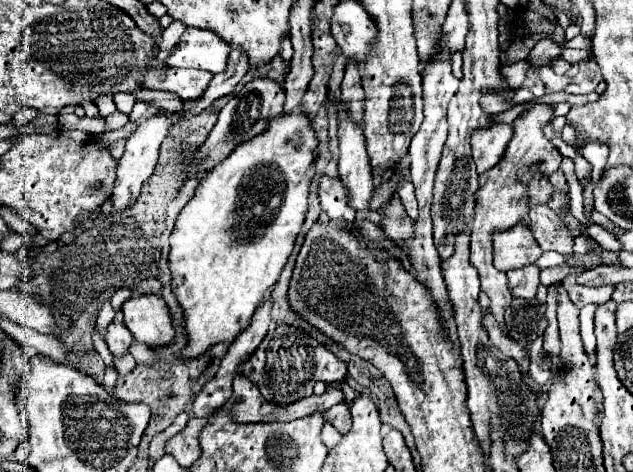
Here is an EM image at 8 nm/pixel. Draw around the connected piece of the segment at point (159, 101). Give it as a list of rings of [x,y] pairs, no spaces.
[[[140,88],[135,91],[134,96],[137,100],[143,100],[147,103],[154,104],[159,109],[170,112],[178,112],[183,108],[184,101],[171,92]]]

